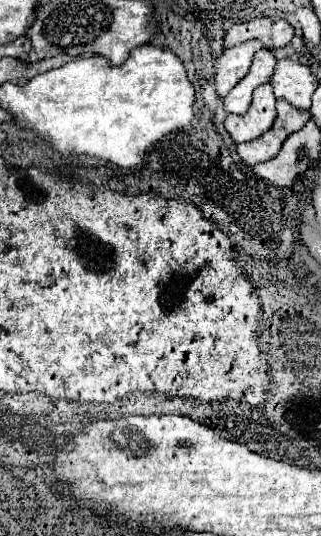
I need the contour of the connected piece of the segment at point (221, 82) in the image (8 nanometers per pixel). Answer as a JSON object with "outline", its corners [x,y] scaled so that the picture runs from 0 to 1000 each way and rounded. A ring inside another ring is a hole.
{"outline":[[[769,76],[695,95],[670,125],[670,162],[688,181],[701,181],[776,136],[788,99],[807,91],[819,91],[807,76]]]}

